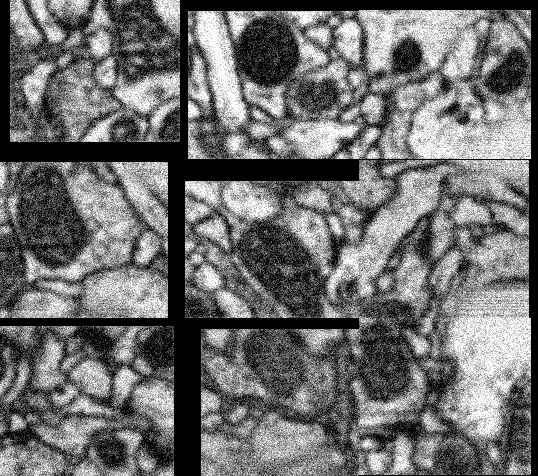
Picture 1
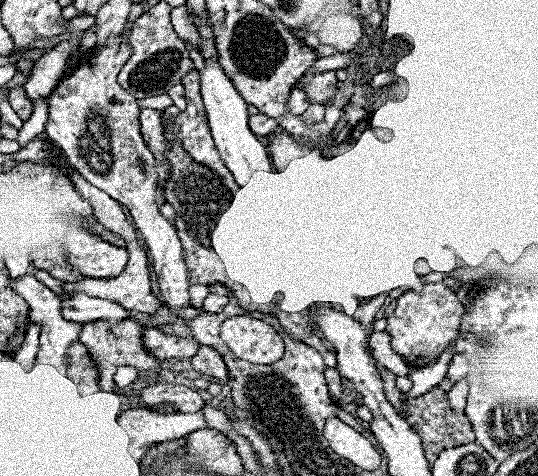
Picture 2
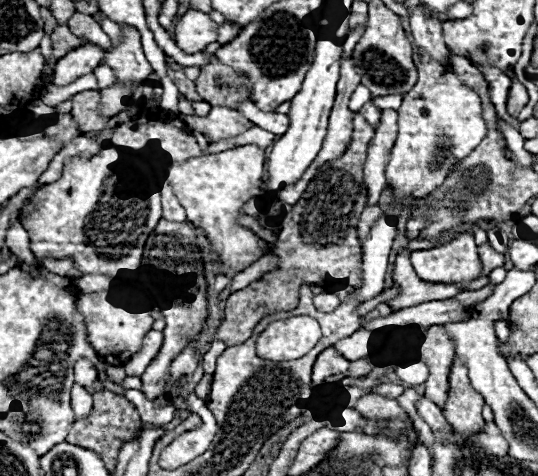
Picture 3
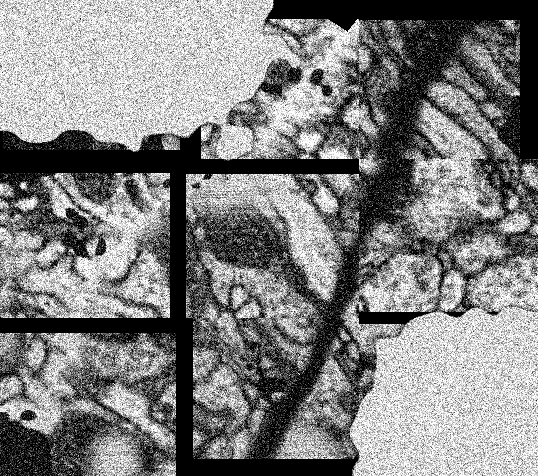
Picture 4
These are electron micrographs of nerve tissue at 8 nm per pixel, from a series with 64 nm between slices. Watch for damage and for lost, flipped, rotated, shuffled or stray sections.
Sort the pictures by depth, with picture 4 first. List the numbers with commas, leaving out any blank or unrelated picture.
4, 2, 3, 1

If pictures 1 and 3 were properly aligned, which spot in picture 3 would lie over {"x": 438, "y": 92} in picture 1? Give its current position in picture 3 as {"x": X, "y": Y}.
{"x": 450, "y": 82}

